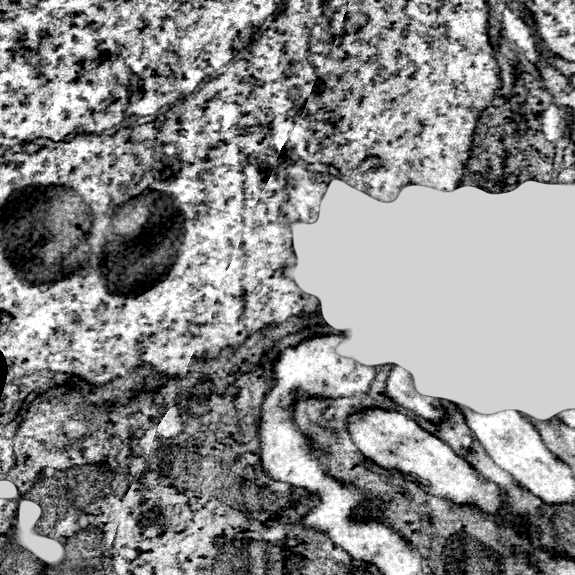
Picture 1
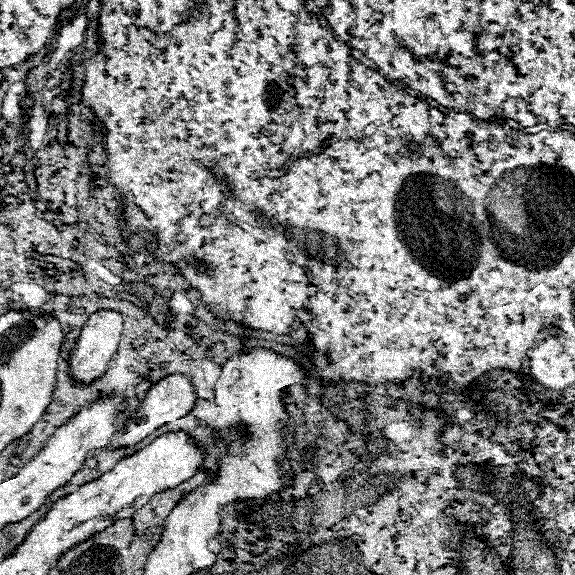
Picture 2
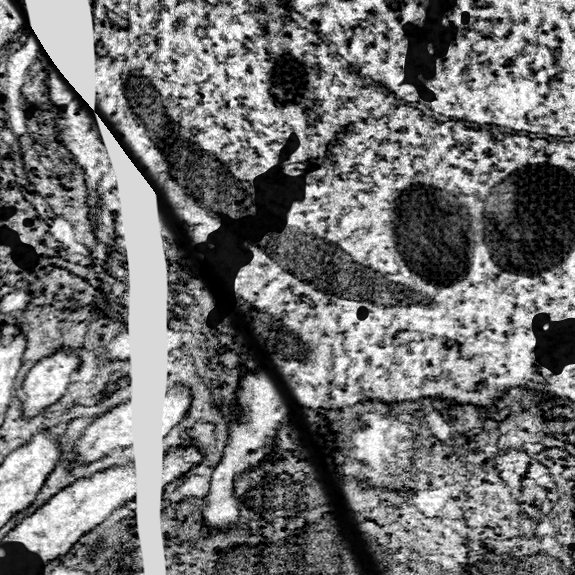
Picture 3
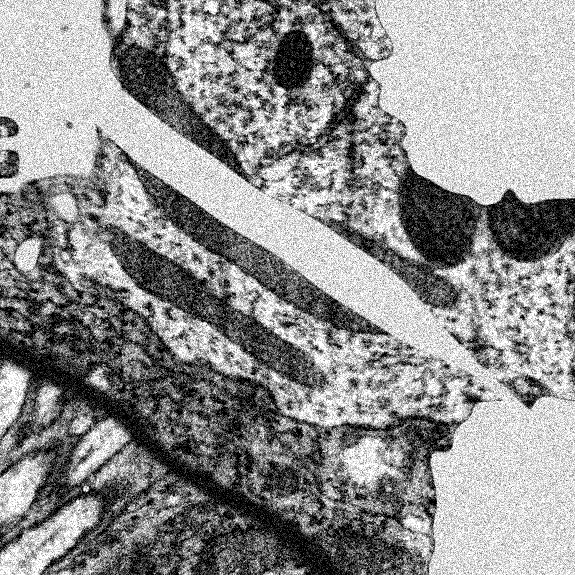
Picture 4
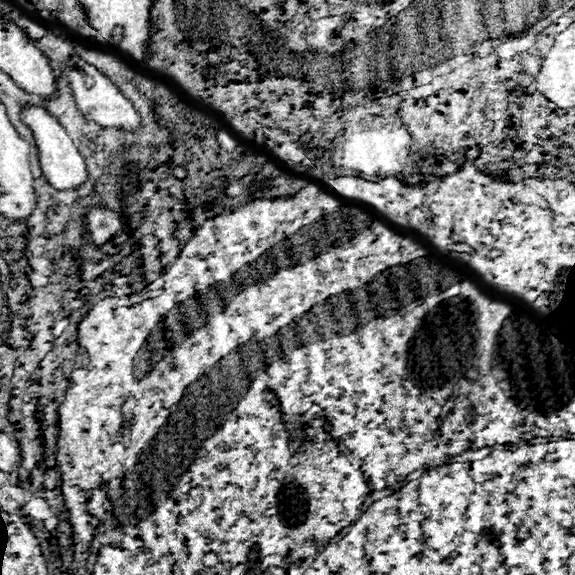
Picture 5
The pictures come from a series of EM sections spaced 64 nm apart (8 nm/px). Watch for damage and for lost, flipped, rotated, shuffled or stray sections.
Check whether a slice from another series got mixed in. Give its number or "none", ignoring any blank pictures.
none

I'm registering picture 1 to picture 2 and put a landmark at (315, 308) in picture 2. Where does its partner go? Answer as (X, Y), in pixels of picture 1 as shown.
(275, 302)

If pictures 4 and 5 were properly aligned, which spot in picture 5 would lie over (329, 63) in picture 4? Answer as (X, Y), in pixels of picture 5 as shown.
(333, 499)

